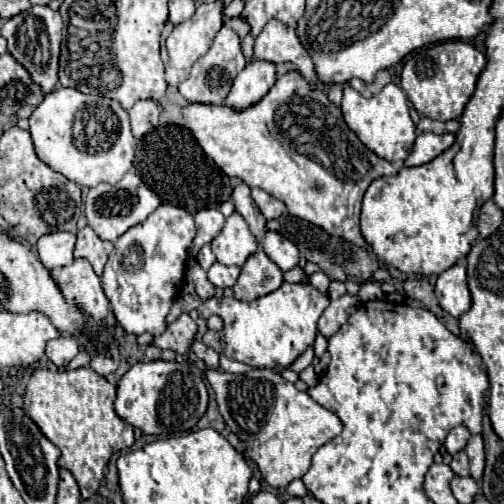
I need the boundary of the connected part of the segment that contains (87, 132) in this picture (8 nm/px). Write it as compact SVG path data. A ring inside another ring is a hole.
M59 87L35 107L29 125L37 157L81 187L95 187L101 181L117 183L133 167L135 139L131 135L129 115L113 99Z

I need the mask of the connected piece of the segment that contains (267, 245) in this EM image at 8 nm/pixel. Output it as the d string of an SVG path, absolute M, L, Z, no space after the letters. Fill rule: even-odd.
M267 231L263 239L263 251L281 271L289 271L299 265L299 249L281 233Z

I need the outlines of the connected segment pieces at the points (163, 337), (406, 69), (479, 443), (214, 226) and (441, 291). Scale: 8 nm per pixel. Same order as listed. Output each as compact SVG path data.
M185 313L177 321L173 321L159 337L155 337L155 345L159 349L171 349L179 355L185 355L189 351L189 339L197 333L195 321Z
M445 41L431 47L423 47L411 55L411 59L403 65L403 91L419 111L419 115L449 121L459 119L467 101L475 91L477 77L485 67L487 59L473 45L463 41Z
M473 435L469 439L465 451L467 451L469 459L471 459L471 467L473 467L471 475L475 479L481 479L481 473L483 473L483 457L485 457L485 453L483 453L483 437L481 435Z
M217 207L197 211L197 215L195 215L197 237L195 237L195 241L193 241L191 255L197 255L197 251L199 251L205 243L211 243L211 241L219 235L219 231L223 229L223 225L225 225L225 217L223 217L223 213L221 213Z
M463 261L455 263L437 277L435 295L439 299L441 309L453 317L459 317L465 311L469 311L471 297L467 289L467 271Z

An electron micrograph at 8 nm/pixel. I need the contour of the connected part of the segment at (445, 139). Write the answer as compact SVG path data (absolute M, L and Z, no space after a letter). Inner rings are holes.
M421 133L415 141L413 151L409 153L409 157L405 159L407 167L415 167L415 165L425 165L429 161L433 161L437 155L441 155L443 151L447 151L455 141L453 133L443 133L443 135L435 135L435 133Z

